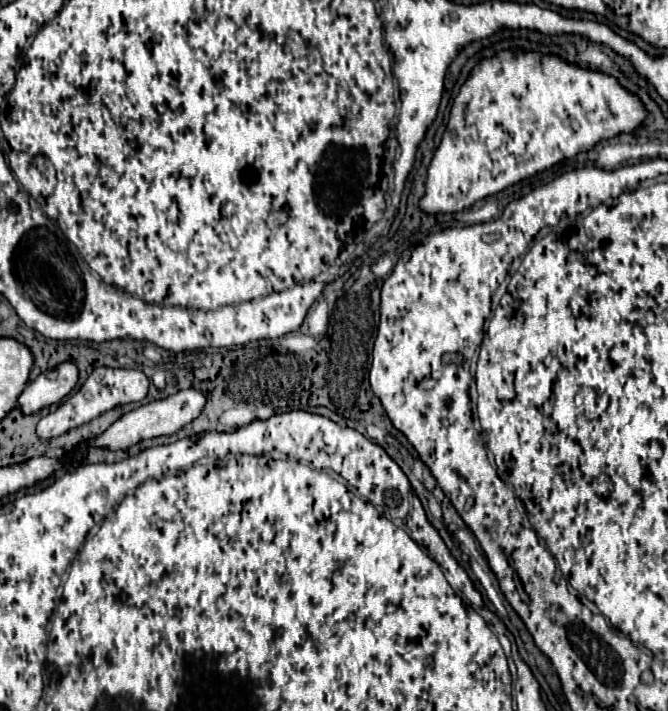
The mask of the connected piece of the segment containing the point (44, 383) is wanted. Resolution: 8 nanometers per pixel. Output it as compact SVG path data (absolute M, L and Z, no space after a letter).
M62 362L60 366L42 372L34 382L30 382L18 396L18 408L22 414L34 414L42 408L58 404L78 382L78 368L72 362Z

